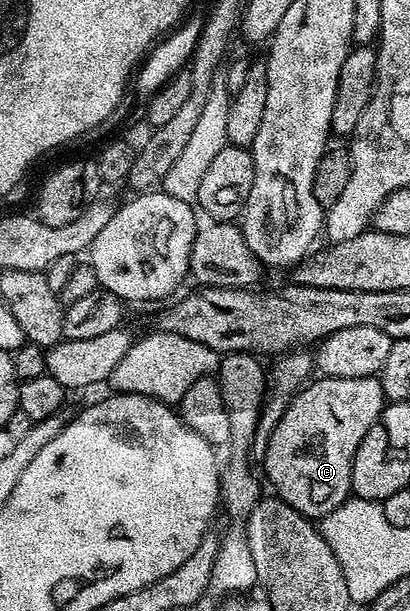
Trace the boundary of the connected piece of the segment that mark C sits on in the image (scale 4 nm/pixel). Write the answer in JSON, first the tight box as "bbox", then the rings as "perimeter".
{"bbox":[262,378,386,521],"perimeter":[[[317,378],[317,383],[309,382],[307,386],[296,392],[292,402],[288,404],[286,413],[270,433],[266,453],[262,460],[263,478],[273,487],[275,498],[286,501],[298,513],[306,518],[319,521],[326,513],[338,509],[352,495],[352,462],[358,445],[362,445],[362,437],[370,433],[370,425],[378,421],[384,411],[386,402],[382,393],[379,378],[367,379],[330,379]]]}

